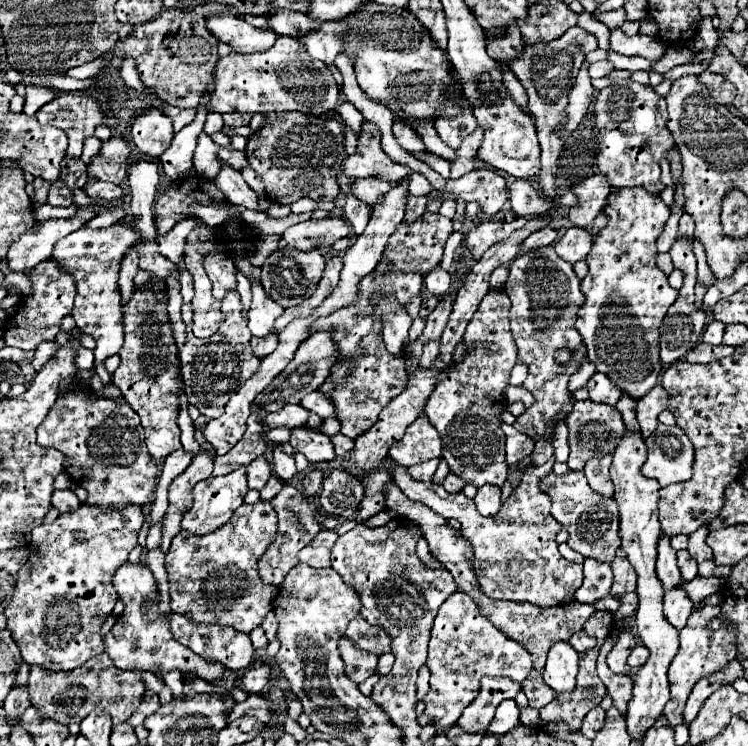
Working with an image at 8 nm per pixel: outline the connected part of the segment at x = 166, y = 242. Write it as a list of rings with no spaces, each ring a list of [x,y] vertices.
[[[185,219],[179,221],[165,237],[159,237],[159,253],[163,257],[167,257],[173,263],[181,263],[183,259],[183,245],[185,245],[185,237],[191,233],[191,229],[197,225],[197,221],[193,219]]]

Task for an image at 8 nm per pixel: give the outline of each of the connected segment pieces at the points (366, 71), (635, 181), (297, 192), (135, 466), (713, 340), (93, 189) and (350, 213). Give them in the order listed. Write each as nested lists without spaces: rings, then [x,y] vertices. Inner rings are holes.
[[[371,1],[341,21],[323,21],[319,31],[301,37],[299,43],[307,47],[313,59],[321,59],[323,63],[333,63],[339,53],[345,53],[353,61],[359,87],[365,93],[387,101],[393,111],[401,109],[411,117],[427,119],[437,113],[447,117],[459,113],[459,107],[443,93],[443,87],[451,77],[457,77],[457,73],[451,71],[445,53],[433,47],[427,29],[423,29],[407,9],[395,11]]]
[[[623,79],[599,91],[595,101],[595,117],[599,129],[599,173],[603,173],[615,189],[645,187],[649,193],[661,193],[665,185],[659,175],[659,161],[675,145],[667,129],[665,99],[651,87]]]
[[[269,113],[263,127],[249,137],[245,147],[249,165],[265,183],[265,193],[281,205],[291,205],[301,197],[313,201],[335,201],[339,195],[337,175],[345,161],[343,123],[303,113]]]
[[[65,393],[37,427],[37,443],[65,455],[65,471],[89,493],[87,505],[123,509],[127,503],[145,505],[151,501],[159,467],[147,453],[143,427],[131,405],[93,399],[87,393]]]
[[[711,321],[703,333],[703,341],[709,343],[709,345],[721,345],[721,339],[723,339],[723,331],[725,331],[725,325],[719,323],[719,321]]]
[[[95,181],[95,183],[87,183],[83,187],[83,191],[89,195],[89,197],[95,197],[95,199],[105,199],[105,201],[113,201],[113,199],[121,199],[125,197],[123,189],[119,185],[113,185],[113,183],[103,183],[103,181]]]
[[[347,195],[344,206],[344,217],[351,223],[355,237],[359,237],[363,233],[363,229],[367,227],[369,207],[365,203],[361,203],[357,197]]]

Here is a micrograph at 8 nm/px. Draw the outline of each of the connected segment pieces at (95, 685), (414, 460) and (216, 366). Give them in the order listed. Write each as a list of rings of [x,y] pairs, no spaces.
[[[105,653],[99,657],[93,657],[83,667],[73,669],[71,673],[69,671],[47,671],[39,665],[31,665],[27,687],[29,687],[33,707],[37,707],[43,715],[47,715],[63,725],[81,723],[83,717],[87,717],[87,713],[97,707],[107,709],[111,713],[115,725],[123,723],[139,707],[139,701],[145,691],[139,671],[115,669],[113,661]]]
[[[419,415],[407,429],[405,439],[397,441],[389,449],[389,457],[405,467],[423,463],[433,457],[441,457],[441,437],[439,433],[429,425],[427,415]]]
[[[227,293],[221,309],[227,311],[227,319],[223,321],[219,331],[209,339],[197,339],[191,333],[191,309],[189,305],[183,305],[183,321],[187,323],[187,343],[179,351],[181,375],[189,403],[195,405],[207,419],[215,419],[223,413],[223,407],[231,399],[235,389],[239,389],[239,385],[243,385],[243,381],[247,381],[259,369],[261,363],[261,359],[253,355],[249,345],[251,333],[247,329],[247,319],[243,319],[241,315],[239,293]]]

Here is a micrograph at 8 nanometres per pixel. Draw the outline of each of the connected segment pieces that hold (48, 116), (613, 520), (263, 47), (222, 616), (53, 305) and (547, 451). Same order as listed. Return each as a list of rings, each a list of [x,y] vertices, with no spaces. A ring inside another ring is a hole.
[[[59,93],[53,101],[43,105],[35,117],[43,125],[53,125],[67,133],[69,157],[81,157],[85,137],[91,137],[95,127],[105,123],[99,103],[87,93]]]
[[[569,471],[565,475],[549,473],[539,481],[539,489],[551,497],[551,515],[569,531],[567,545],[583,557],[611,563],[621,545],[619,539],[619,511],[613,497],[599,497],[587,483],[583,471]]]
[[[217,11],[205,17],[207,29],[215,33],[217,41],[231,45],[235,53],[257,53],[267,51],[277,35],[273,31],[259,31],[227,11]]]
[[[271,503],[241,505],[233,517],[213,535],[193,535],[181,531],[165,557],[165,569],[169,573],[171,609],[183,613],[197,623],[231,625],[237,631],[251,633],[259,627],[265,615],[271,611],[277,587],[265,585],[257,573],[257,561],[275,541],[277,517]]]
[[[43,261],[43,265],[35,265],[35,273],[27,273],[31,279],[31,293],[23,295],[17,311],[7,319],[3,329],[5,345],[13,345],[25,351],[35,351],[39,343],[53,341],[61,331],[61,319],[67,317],[73,309],[75,299],[75,281],[71,281],[69,273],[63,273],[55,261]]]
[[[553,247],[545,249],[535,249],[531,253],[521,253],[509,267],[509,277],[503,287],[503,291],[511,299],[511,333],[513,339],[519,347],[519,359],[527,363],[529,375],[523,381],[523,385],[533,393],[535,405],[527,409],[521,417],[515,421],[515,429],[527,431],[535,429],[535,449],[533,449],[533,465],[545,463],[553,455],[551,441],[543,439],[545,425],[551,421],[563,405],[569,401],[569,391],[567,391],[567,381],[573,373],[579,371],[581,363],[585,361],[585,343],[581,335],[575,331],[575,319],[577,311],[583,305],[583,293],[579,289],[579,279],[573,271],[571,263],[565,263]],[[561,347],[569,347],[573,351],[571,365],[561,367],[555,363],[555,351]]]

